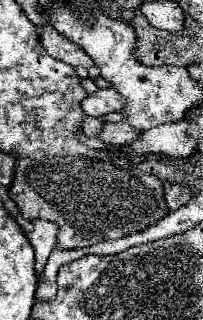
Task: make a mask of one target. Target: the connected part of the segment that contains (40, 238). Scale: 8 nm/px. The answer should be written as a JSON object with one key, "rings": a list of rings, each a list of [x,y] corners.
{"rings":[[[35,220],[33,222],[33,232],[29,234],[29,240],[35,248],[35,274],[41,278],[43,268],[47,264],[47,258],[51,250],[57,246],[57,224],[47,222],[47,220]]]}

